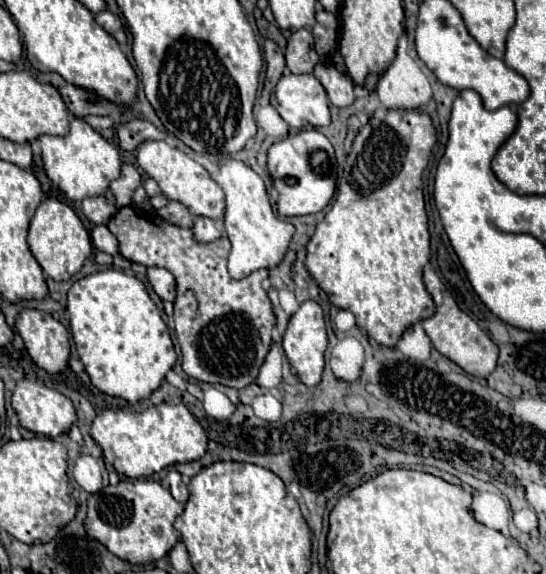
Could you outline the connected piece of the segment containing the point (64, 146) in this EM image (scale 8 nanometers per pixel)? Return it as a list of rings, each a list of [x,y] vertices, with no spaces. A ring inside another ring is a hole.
[[[73,119],[71,131],[65,137],[39,137],[43,171],[51,179],[53,187],[57,187],[67,199],[83,201],[87,197],[103,195],[109,189],[109,183],[119,177],[121,159],[115,145],[105,141],[99,133],[95,133],[85,121]]]

